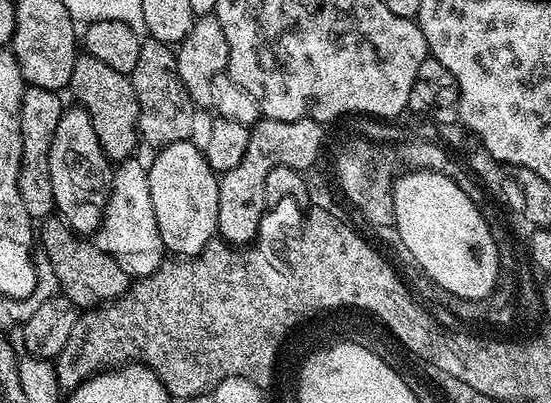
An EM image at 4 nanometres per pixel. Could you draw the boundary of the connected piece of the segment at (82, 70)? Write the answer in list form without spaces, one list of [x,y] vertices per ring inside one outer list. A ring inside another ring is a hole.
[[[79,54],[72,66],[68,92],[78,99],[75,101],[92,118],[92,130],[96,130],[96,138],[100,138],[100,146],[107,158],[111,162],[131,159],[135,155],[134,147],[139,147],[140,137],[136,90],[132,90],[129,75],[112,70],[112,66],[104,66],[100,58]]]

